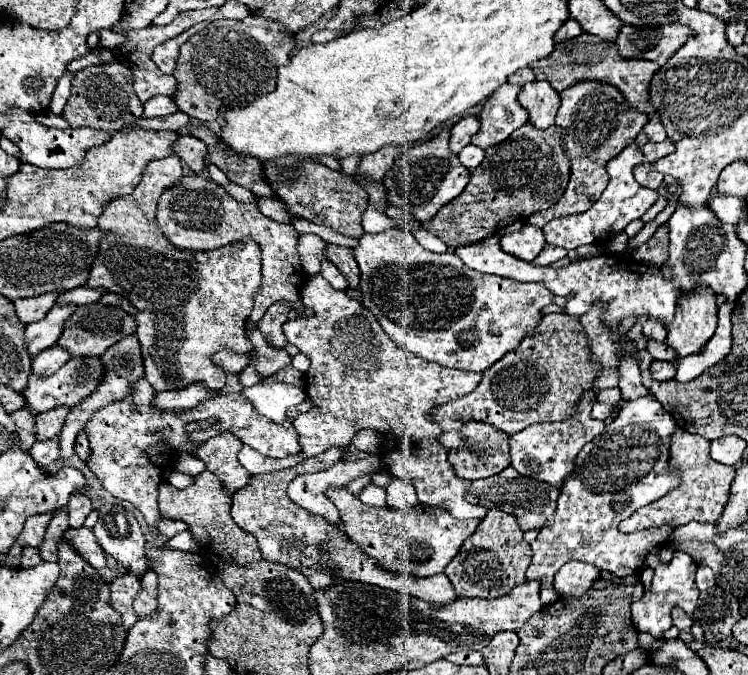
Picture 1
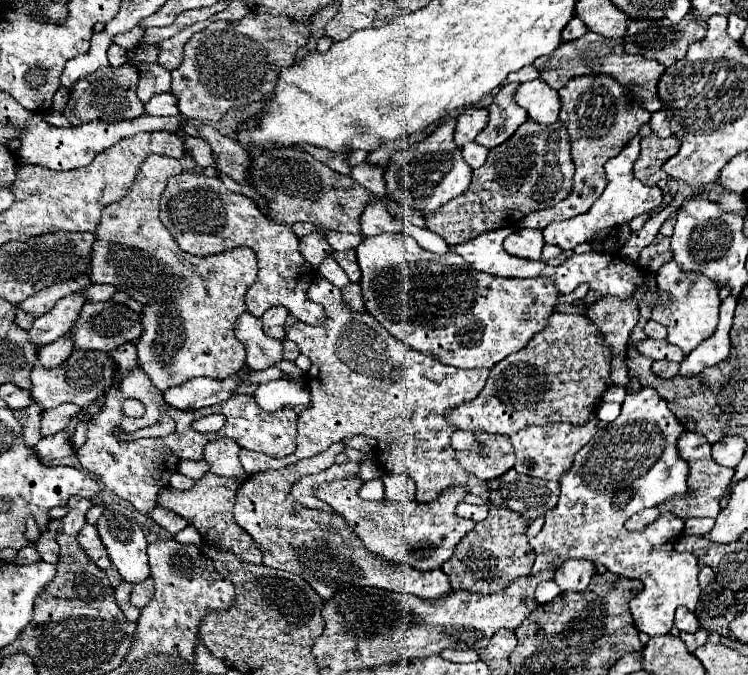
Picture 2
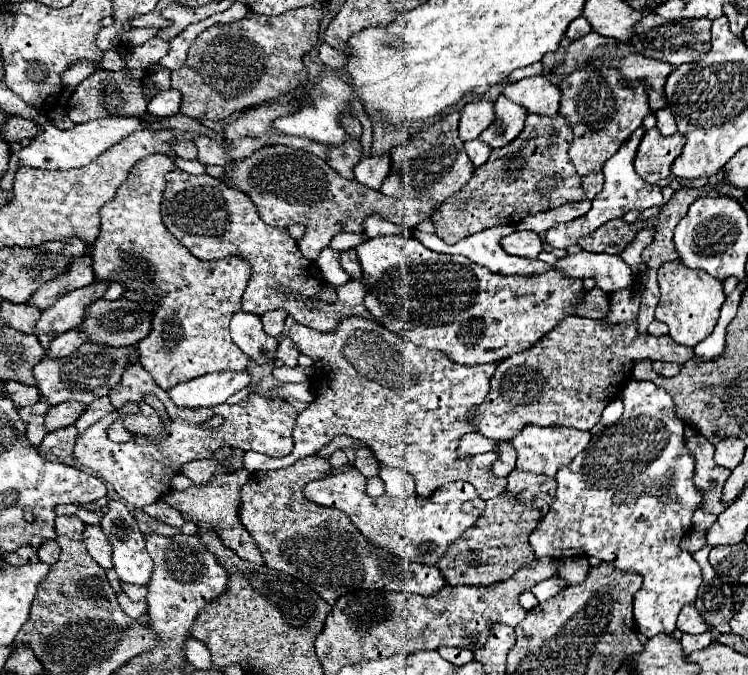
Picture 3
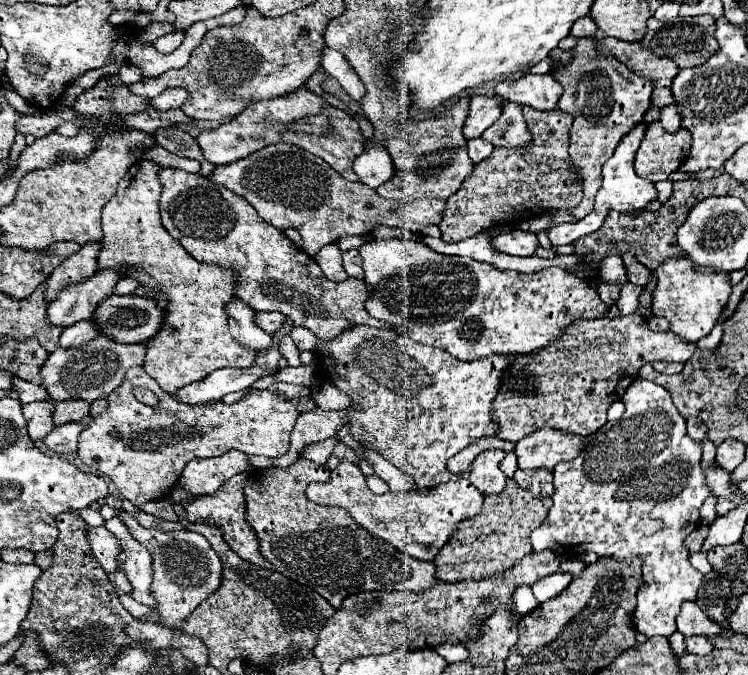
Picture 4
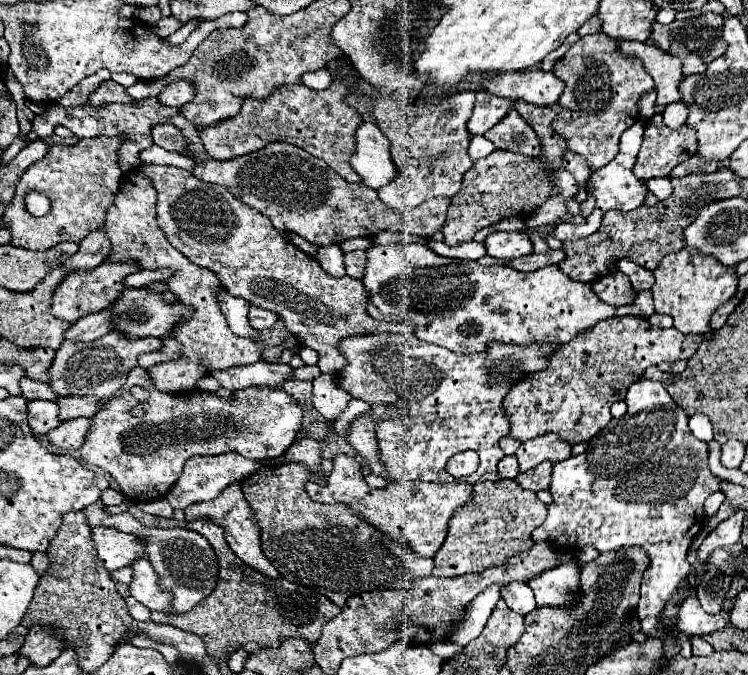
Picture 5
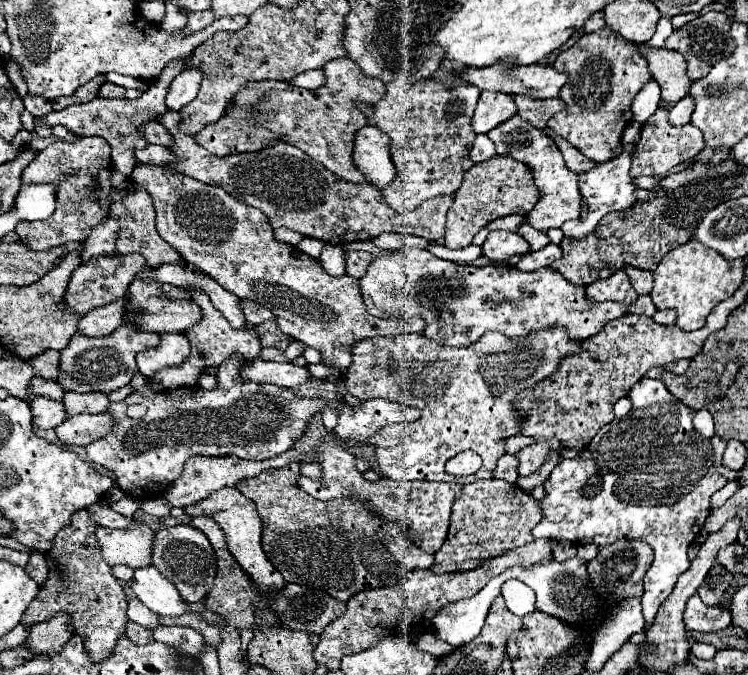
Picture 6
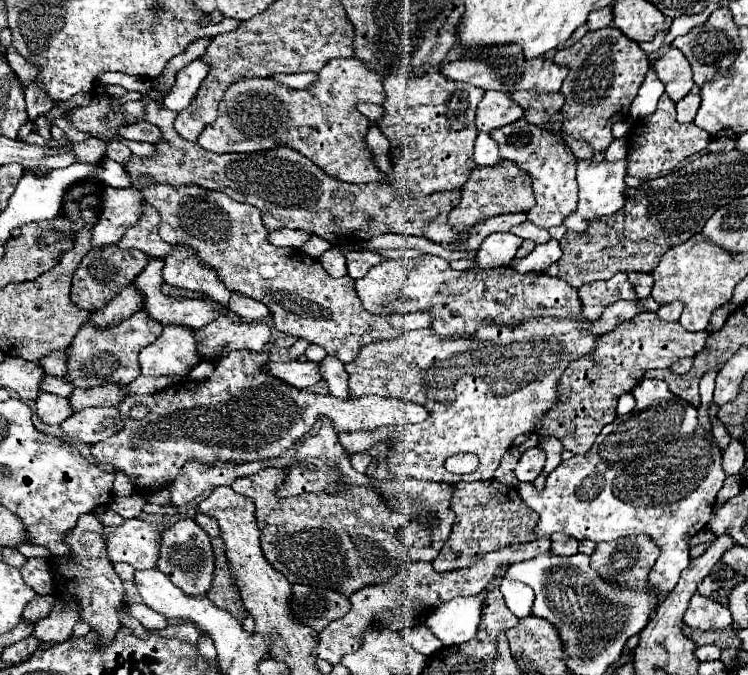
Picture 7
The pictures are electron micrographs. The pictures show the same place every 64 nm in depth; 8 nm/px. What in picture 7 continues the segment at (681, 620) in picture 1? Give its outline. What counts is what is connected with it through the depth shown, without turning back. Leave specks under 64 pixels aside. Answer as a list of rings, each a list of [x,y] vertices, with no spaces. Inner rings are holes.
[[[694,594],[688,610],[684,614],[684,624],[690,628],[700,630],[724,630],[732,626],[732,616],[726,606],[714,602],[712,598],[704,598],[700,594]]]

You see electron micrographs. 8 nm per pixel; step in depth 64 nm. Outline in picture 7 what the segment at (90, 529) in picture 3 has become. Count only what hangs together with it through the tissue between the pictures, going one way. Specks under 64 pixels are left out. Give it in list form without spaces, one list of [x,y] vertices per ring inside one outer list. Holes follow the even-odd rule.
[[[128,518],[120,526],[106,526],[104,536],[112,562],[126,562],[136,570],[156,566],[160,532],[152,524],[140,518]]]

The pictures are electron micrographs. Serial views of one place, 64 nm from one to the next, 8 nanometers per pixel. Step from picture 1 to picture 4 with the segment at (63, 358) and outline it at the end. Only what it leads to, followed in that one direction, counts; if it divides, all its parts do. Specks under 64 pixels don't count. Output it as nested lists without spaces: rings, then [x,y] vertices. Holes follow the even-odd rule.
[[[94,318],[80,320],[72,326],[68,326],[60,336],[60,348],[78,348],[80,344],[86,344],[88,340],[100,336],[100,328],[94,322]]]

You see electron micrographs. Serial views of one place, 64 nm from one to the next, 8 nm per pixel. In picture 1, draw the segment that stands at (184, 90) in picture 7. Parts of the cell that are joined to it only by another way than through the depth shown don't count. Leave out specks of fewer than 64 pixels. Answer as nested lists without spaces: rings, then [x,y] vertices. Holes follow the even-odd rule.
[[[154,96],[144,104],[144,118],[154,118],[154,116],[168,116],[176,114],[178,108],[170,96]]]

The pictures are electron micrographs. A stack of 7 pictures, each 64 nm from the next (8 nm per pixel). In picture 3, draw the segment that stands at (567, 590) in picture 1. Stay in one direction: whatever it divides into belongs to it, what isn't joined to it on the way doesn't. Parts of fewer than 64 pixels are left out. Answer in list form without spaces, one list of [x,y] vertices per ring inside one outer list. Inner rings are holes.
[[[576,556],[576,558],[564,558],[558,564],[558,576],[562,576],[568,584],[580,584],[586,580],[590,570],[588,558]]]

